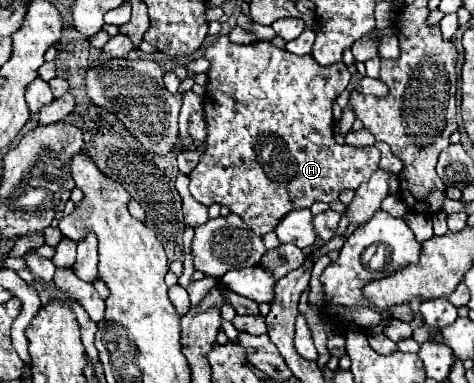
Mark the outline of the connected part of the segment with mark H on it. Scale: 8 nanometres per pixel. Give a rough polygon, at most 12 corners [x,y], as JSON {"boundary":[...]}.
{"boundary":[[269,41],[205,49],[205,207],[255,235],[379,169],[351,79]]}

